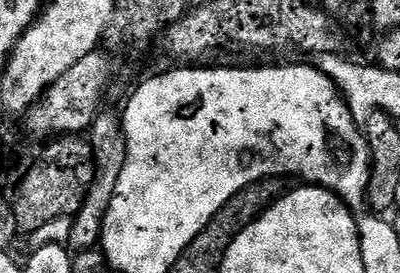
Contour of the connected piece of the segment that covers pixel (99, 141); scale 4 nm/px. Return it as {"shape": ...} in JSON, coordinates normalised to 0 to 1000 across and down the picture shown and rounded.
{"shape":[[[270,407],[255,410],[223,476],[223,513],[230,531],[233,582],[240,590],[243,634],[230,663],[220,718],[203,751],[203,766],[185,791],[180,839],[173,853],[170,901],[193,927],[235,916],[250,886],[258,810],[265,773],[275,758],[278,725],[285,718],[288,685],[298,670],[298,645],[315,601],[315,502],[310,454],[300,432]]]}

